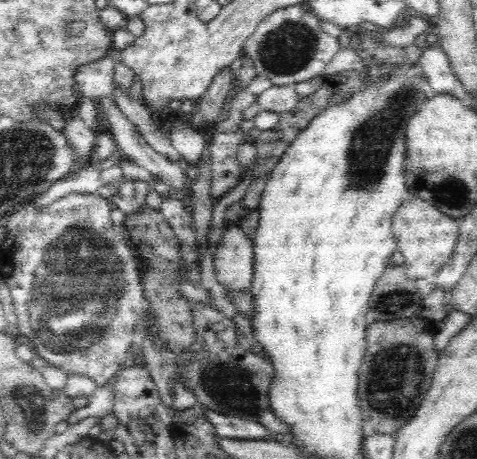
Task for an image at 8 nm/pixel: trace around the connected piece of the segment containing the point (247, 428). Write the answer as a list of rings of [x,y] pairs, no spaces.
[[[204,408],[206,417],[214,426],[216,433],[223,438],[232,438],[238,440],[264,440],[271,441],[273,432],[262,427],[262,424],[252,420],[244,420],[238,416],[226,416],[218,414],[209,408]]]

